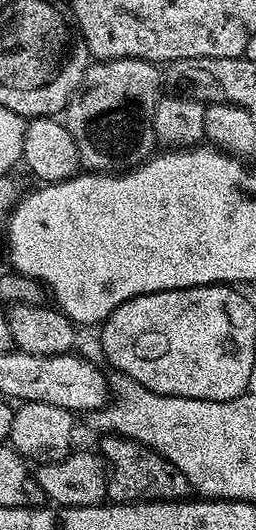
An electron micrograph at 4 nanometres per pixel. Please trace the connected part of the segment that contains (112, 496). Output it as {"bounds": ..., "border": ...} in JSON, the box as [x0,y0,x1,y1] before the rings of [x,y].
{"bounds":[100,435,192,505],"border":[[[106,435],[101,438],[100,456],[109,470],[106,478],[106,496],[113,504],[129,505],[136,501],[184,501],[192,490],[184,471],[173,465],[156,450],[127,437]]]}

